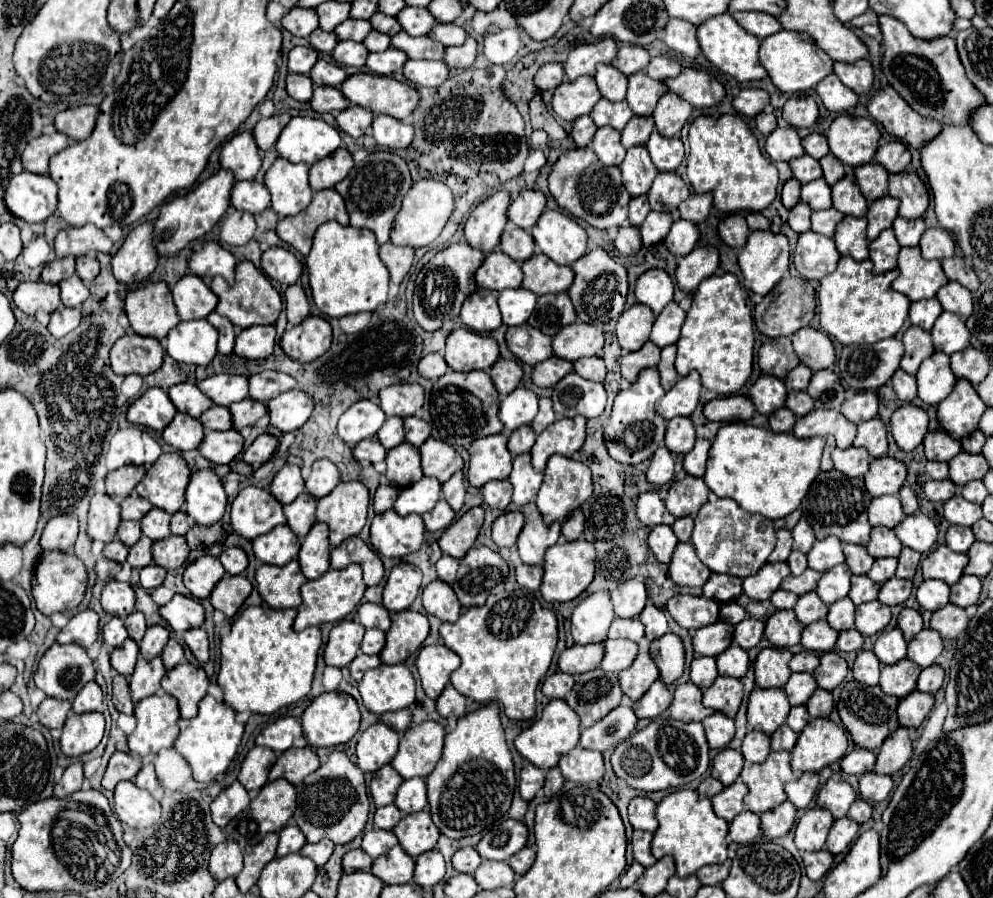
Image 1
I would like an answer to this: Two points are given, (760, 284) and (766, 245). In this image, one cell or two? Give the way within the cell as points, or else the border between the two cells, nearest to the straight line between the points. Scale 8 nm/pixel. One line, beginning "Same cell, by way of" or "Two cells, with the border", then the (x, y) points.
Same cell, by way of (763, 265)

